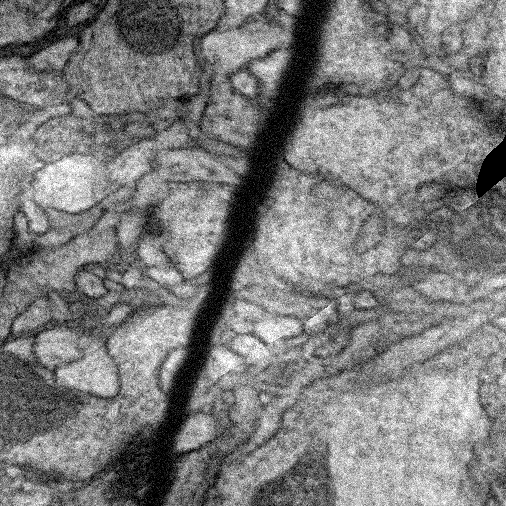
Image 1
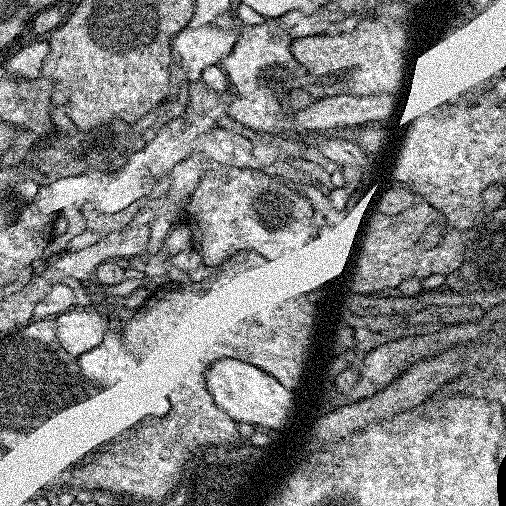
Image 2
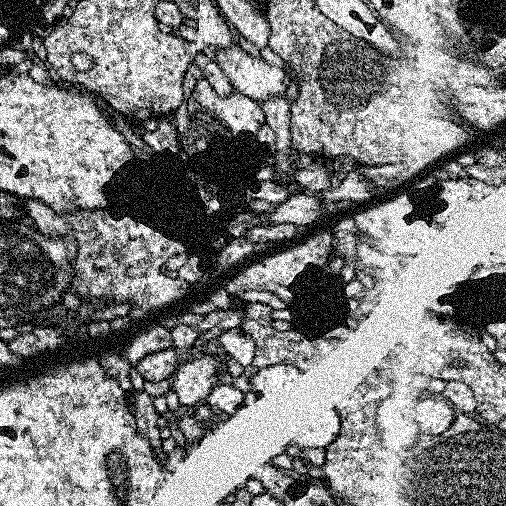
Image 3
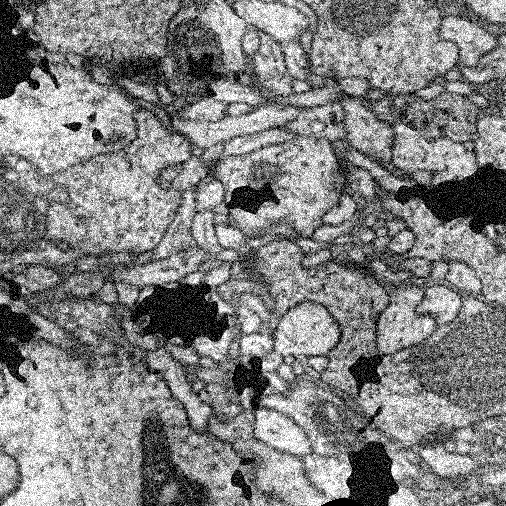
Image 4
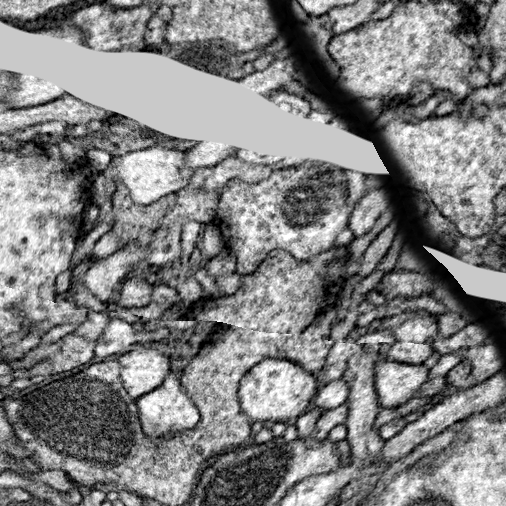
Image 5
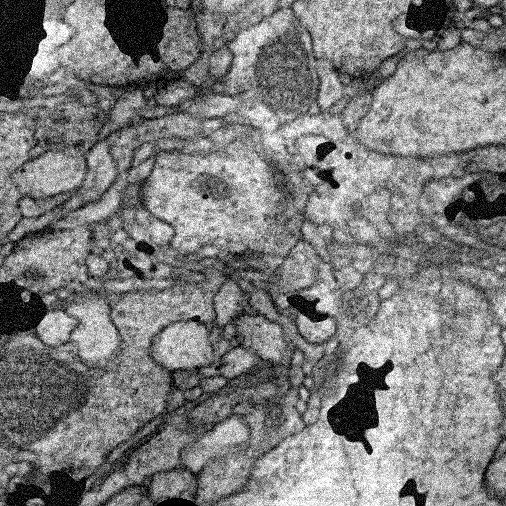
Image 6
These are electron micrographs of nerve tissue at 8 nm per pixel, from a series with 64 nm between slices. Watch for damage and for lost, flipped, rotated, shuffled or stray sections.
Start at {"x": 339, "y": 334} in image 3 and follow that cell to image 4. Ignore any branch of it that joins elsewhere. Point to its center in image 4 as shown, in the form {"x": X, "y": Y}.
{"x": 422, "y": 269}

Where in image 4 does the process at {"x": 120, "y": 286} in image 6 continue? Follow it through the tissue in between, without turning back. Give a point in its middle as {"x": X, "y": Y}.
{"x": 444, "y": 232}

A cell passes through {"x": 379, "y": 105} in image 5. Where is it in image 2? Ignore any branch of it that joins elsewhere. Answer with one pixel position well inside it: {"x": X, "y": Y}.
{"x": 349, "y": 111}

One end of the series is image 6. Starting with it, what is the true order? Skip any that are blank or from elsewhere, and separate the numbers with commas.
6, 3, 4, 1, 2, 5

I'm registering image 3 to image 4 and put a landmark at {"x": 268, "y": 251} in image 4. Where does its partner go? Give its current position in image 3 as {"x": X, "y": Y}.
{"x": 246, "y": 306}

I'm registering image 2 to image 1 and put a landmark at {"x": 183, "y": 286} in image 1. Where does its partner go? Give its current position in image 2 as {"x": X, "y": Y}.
{"x": 204, "y": 272}

